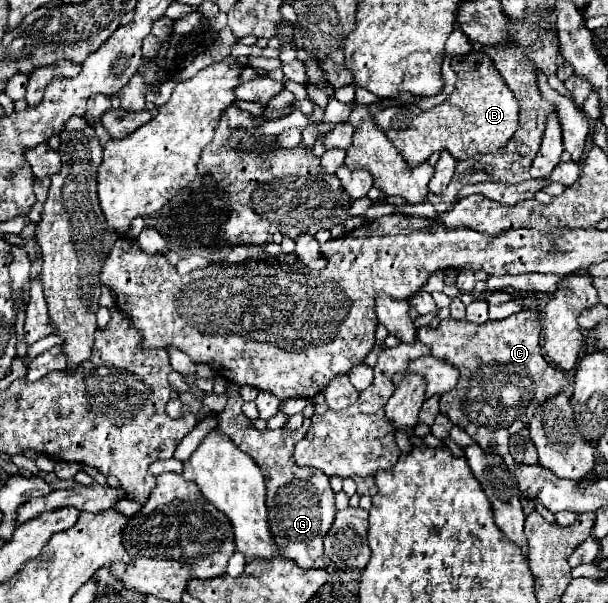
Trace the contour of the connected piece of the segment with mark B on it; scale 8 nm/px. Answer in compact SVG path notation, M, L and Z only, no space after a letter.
M470 52L462 58L454 58L454 72L458 74L454 92L432 110L412 114L392 106L374 116L374 124L390 138L410 170L424 164L430 154L440 150L448 150L456 160L466 160L474 154L492 154L506 146L518 128L518 102L484 52Z

